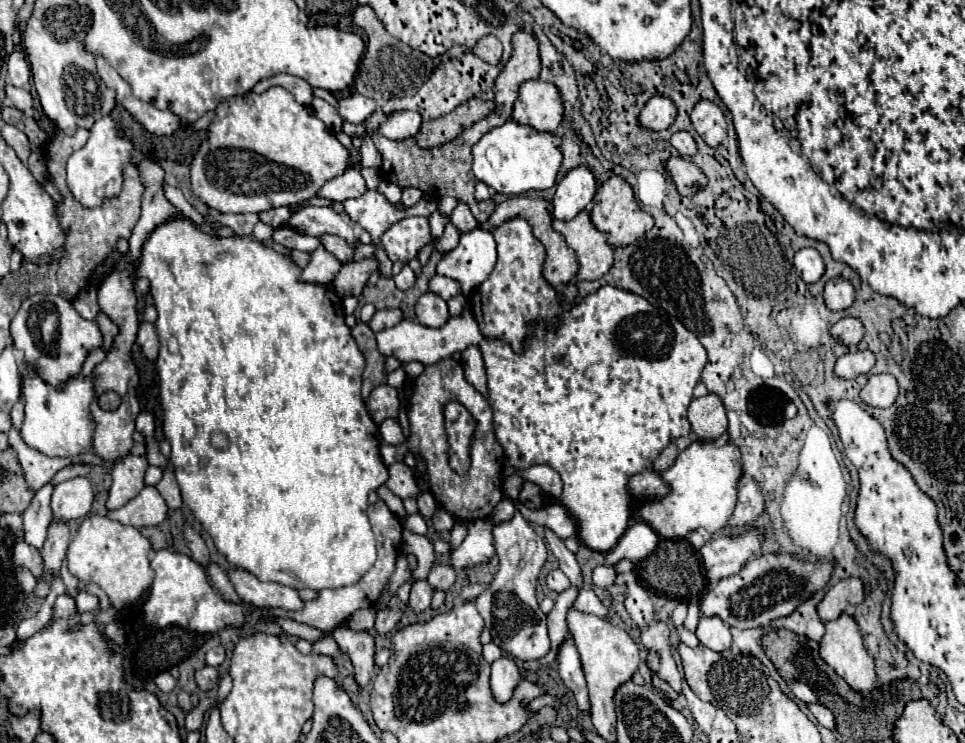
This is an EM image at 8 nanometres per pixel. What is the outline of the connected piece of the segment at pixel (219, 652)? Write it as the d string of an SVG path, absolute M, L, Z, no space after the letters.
M216 646L216 648L206 652L206 664L208 666L216 666L218 668L224 662L224 658L226 658L226 652L224 652L222 646Z

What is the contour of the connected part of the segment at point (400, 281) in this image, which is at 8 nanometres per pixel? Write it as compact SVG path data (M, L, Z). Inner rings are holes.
M404 266L402 268L402 272L394 278L394 282L396 282L396 288L398 290L410 290L412 286L414 286L414 282L416 282L416 274L414 274L414 270L410 268L410 266Z

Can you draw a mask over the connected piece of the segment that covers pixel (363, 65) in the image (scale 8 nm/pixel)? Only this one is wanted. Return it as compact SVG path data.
M358 6L352 16L354 24L364 28L368 34L368 44L366 44L366 54L360 62L360 70L354 80L354 88L358 94L374 98L376 102L388 102L390 98L402 98L402 96L414 96L418 88L430 78L430 74L436 68L436 60L422 54L420 50L414 50L400 40L396 40L384 24L376 18L374 10L370 6Z

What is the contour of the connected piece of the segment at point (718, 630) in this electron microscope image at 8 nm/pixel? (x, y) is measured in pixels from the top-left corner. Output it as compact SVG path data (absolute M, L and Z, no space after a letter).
M702 616L700 622L698 622L698 628L696 628L696 636L698 640L712 648L712 650L724 650L724 642L720 644L712 644L712 640L726 640L726 638L732 638L730 634L730 626L724 624L718 616Z

